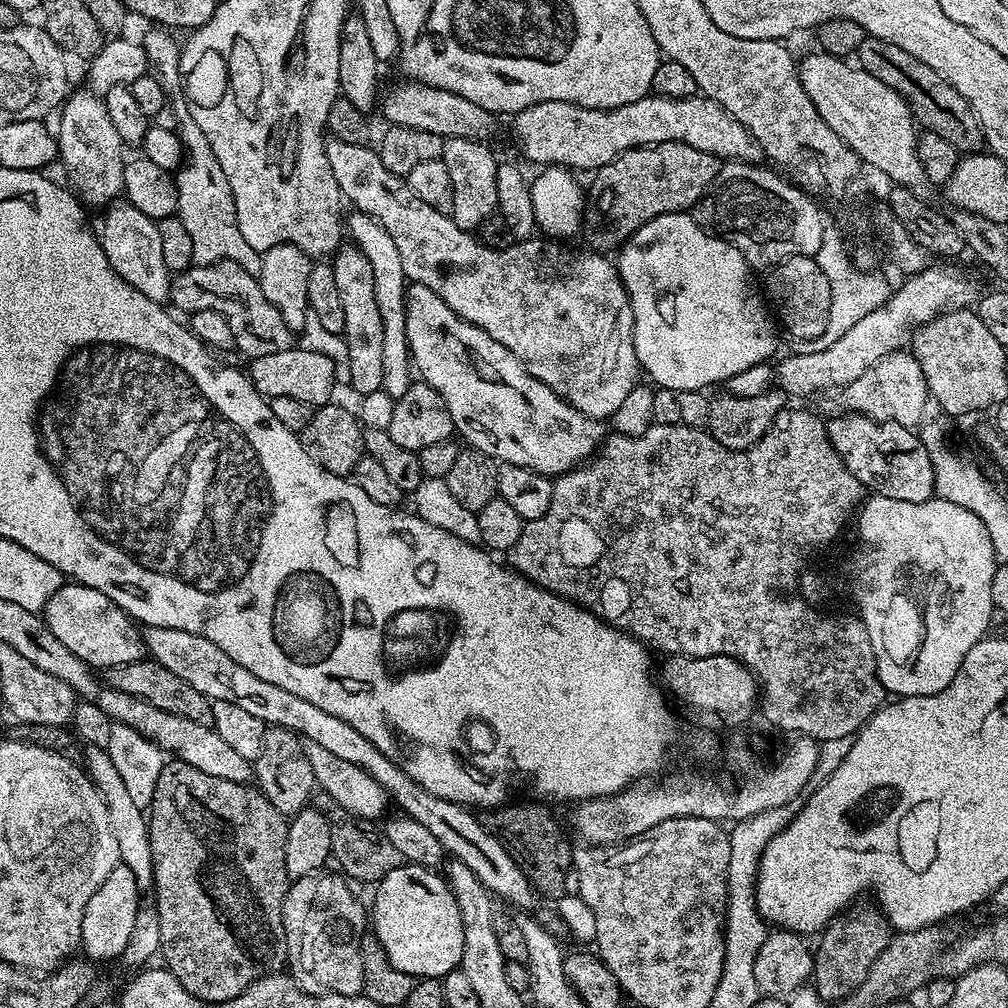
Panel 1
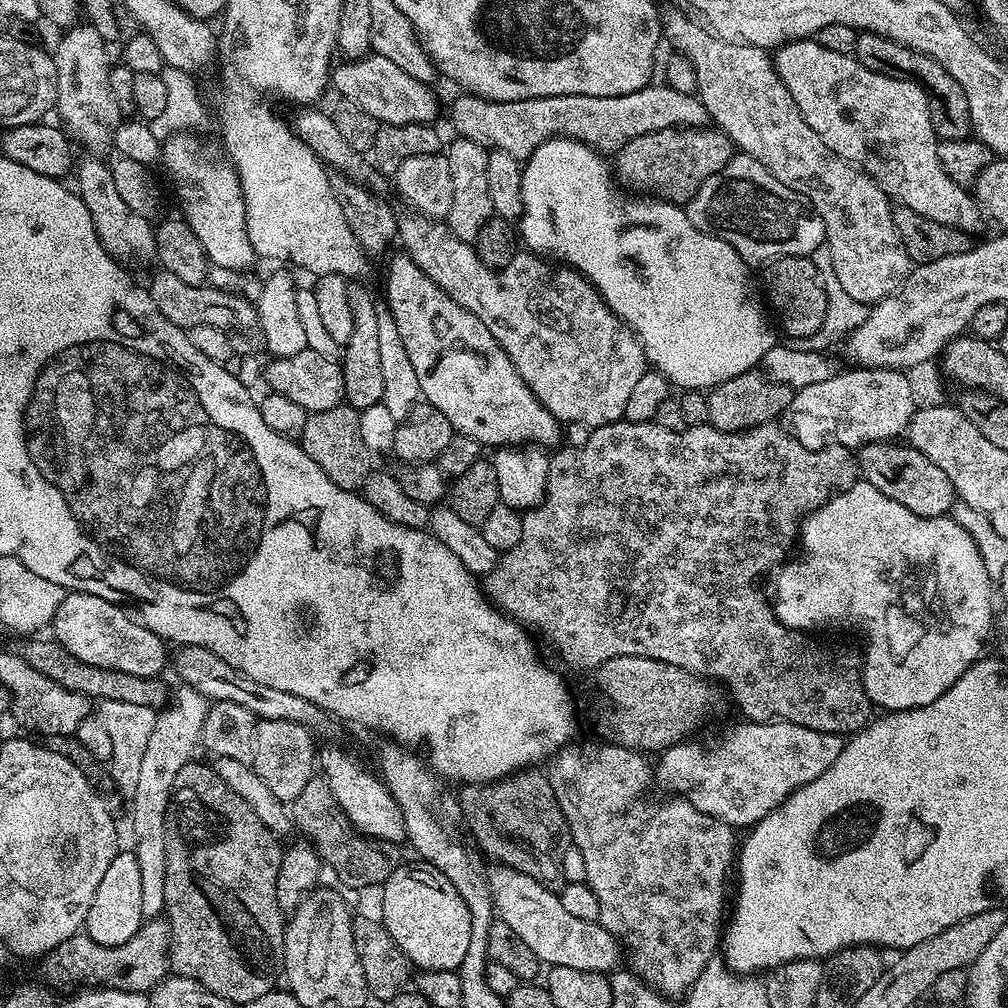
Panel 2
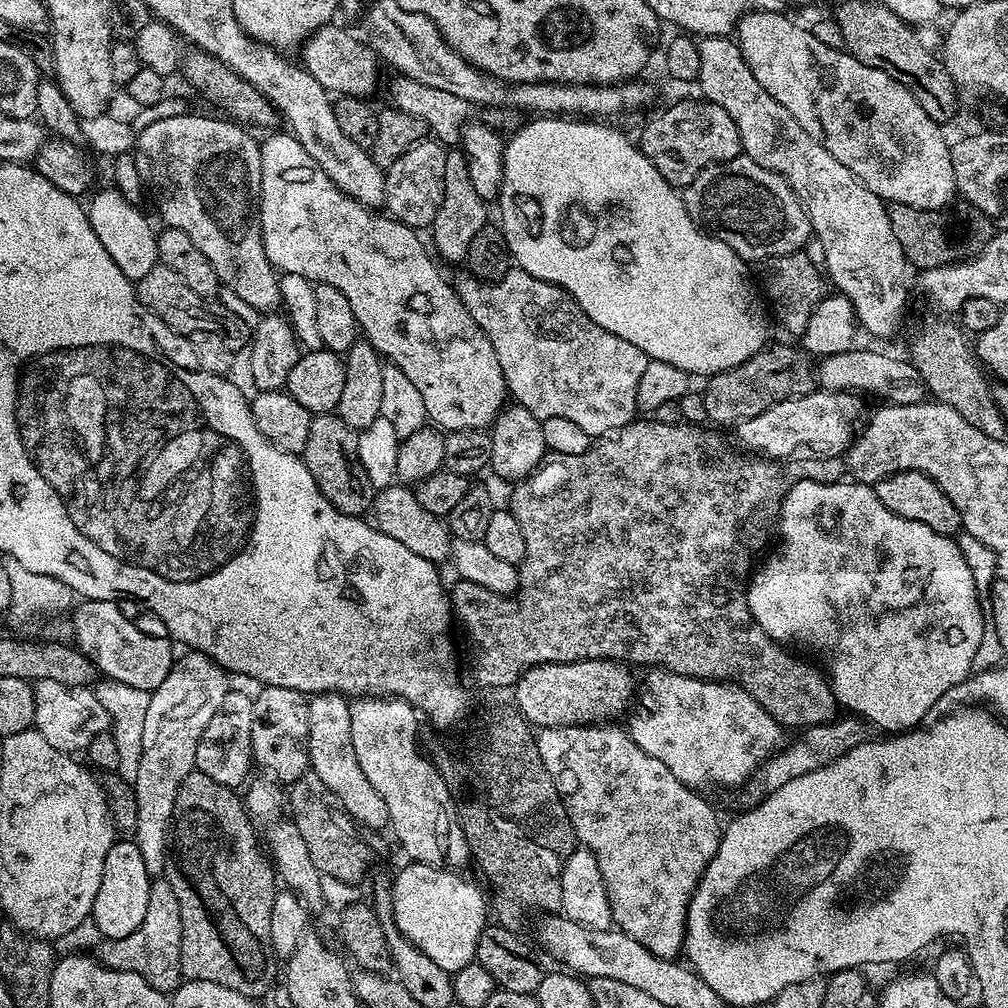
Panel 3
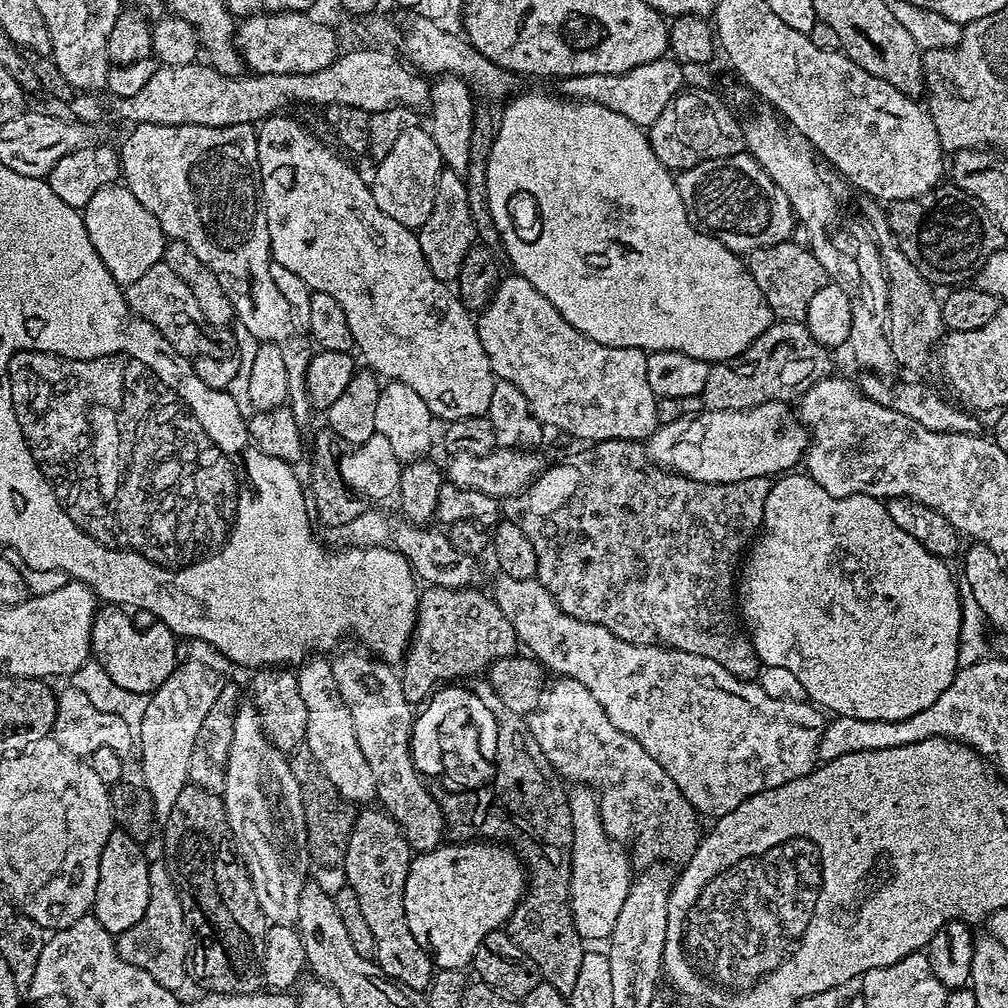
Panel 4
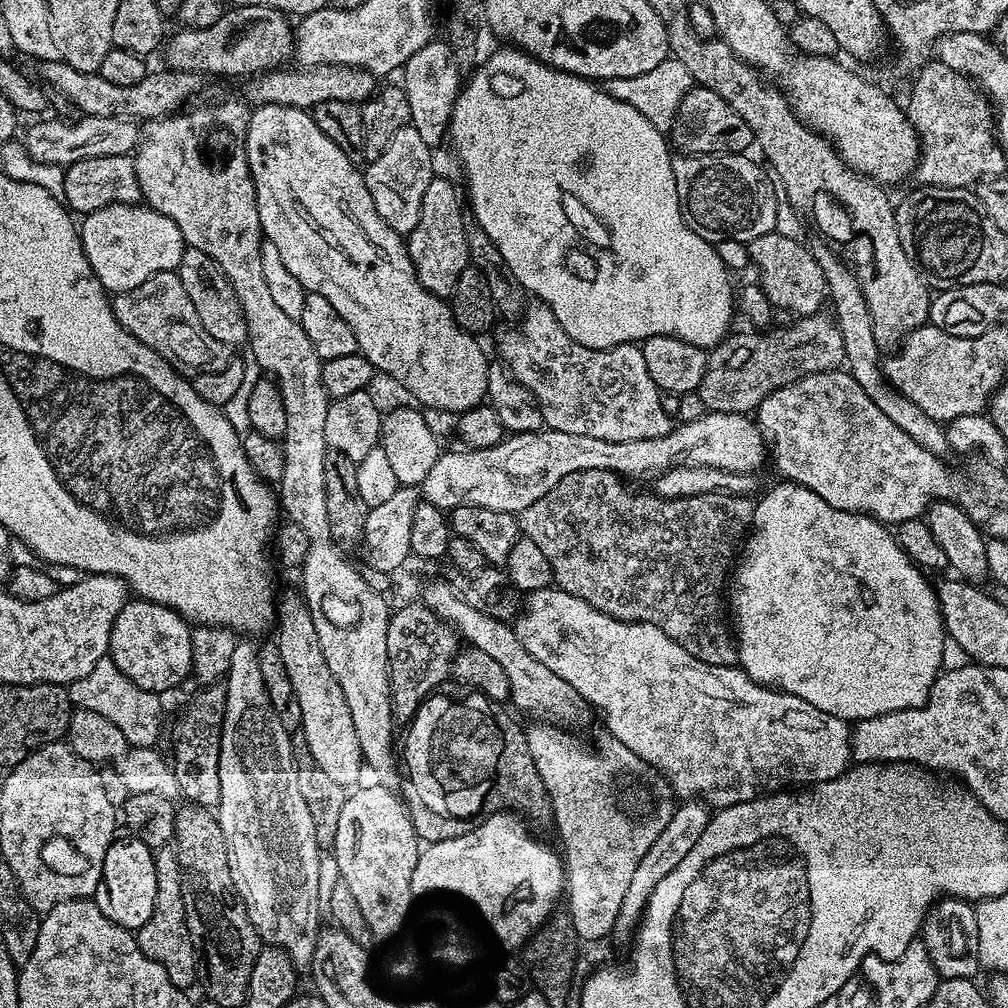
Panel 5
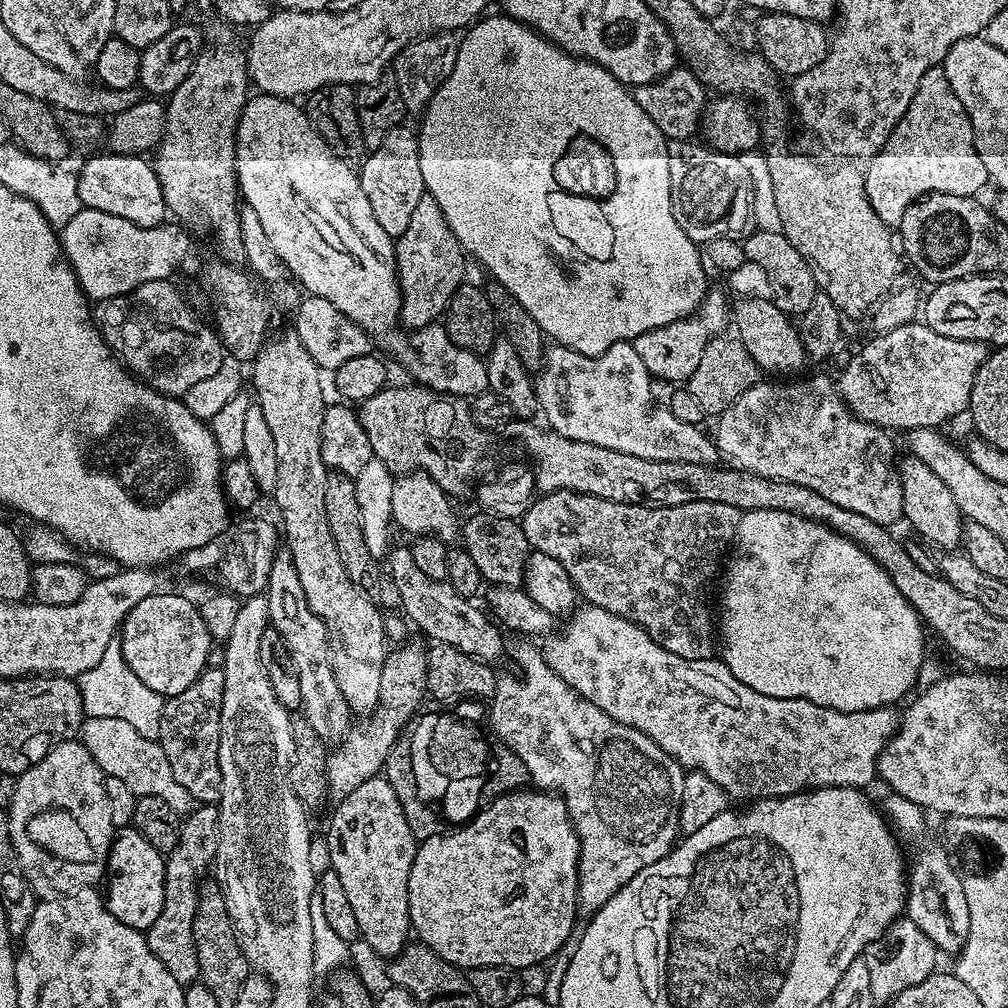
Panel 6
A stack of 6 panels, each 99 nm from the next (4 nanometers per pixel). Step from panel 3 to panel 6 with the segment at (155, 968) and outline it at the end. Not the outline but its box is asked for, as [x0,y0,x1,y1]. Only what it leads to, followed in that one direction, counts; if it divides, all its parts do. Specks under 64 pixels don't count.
[146,804,220,986]

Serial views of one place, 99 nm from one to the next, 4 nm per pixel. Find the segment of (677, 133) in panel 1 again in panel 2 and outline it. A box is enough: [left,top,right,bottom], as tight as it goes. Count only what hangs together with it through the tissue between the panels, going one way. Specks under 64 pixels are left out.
[452,82,710,162]

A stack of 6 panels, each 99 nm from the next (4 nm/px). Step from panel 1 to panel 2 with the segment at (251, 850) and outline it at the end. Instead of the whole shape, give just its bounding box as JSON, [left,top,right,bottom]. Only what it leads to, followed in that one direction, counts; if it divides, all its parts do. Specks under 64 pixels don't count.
[163,762,285,1006]

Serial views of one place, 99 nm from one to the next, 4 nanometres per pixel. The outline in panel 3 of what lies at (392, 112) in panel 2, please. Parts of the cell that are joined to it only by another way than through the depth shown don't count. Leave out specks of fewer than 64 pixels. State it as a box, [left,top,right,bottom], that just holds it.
[302,24,378,97]

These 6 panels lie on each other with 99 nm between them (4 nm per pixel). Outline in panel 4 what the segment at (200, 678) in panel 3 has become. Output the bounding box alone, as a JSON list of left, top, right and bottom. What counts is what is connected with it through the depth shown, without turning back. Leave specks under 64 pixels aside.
[138,640,234,822]

